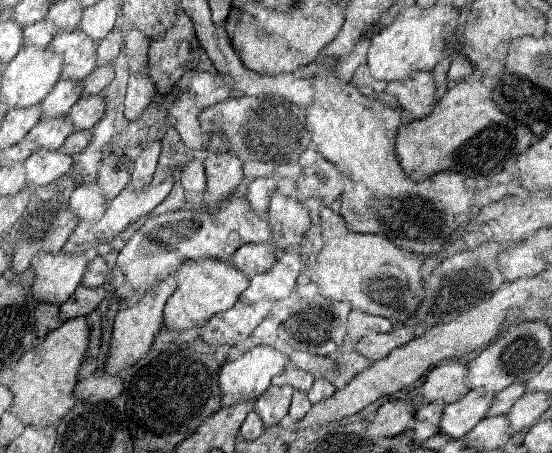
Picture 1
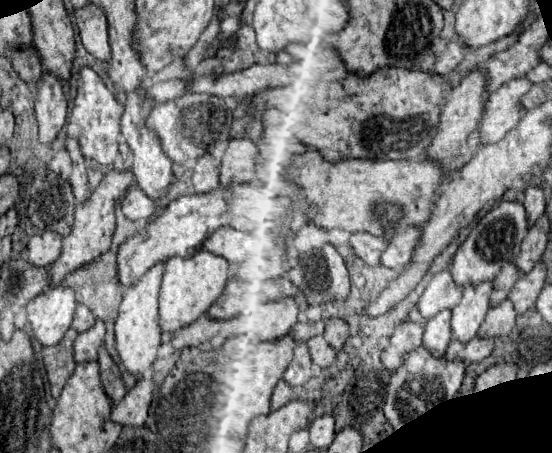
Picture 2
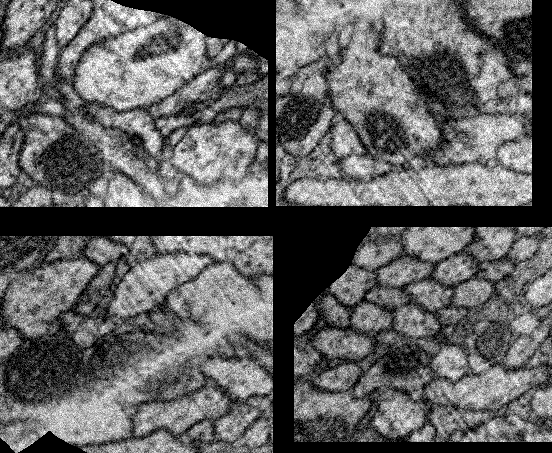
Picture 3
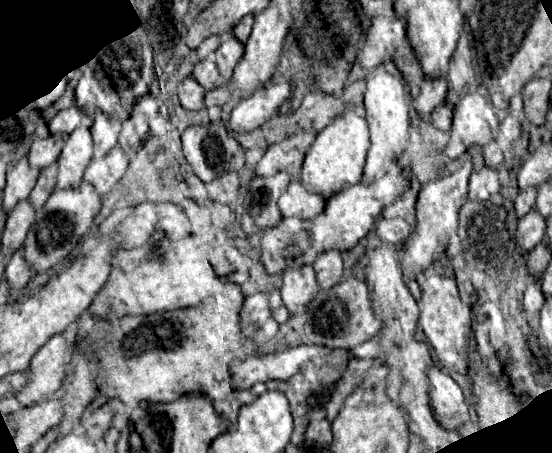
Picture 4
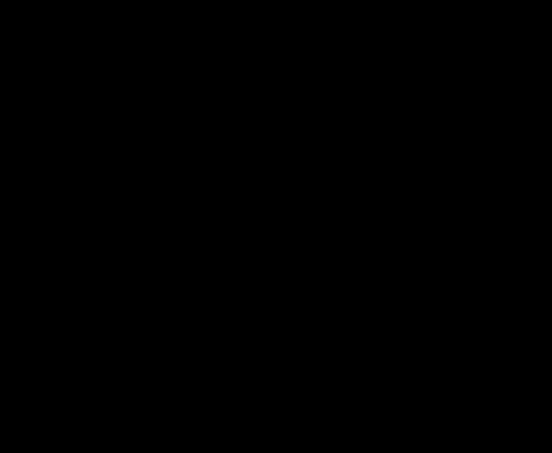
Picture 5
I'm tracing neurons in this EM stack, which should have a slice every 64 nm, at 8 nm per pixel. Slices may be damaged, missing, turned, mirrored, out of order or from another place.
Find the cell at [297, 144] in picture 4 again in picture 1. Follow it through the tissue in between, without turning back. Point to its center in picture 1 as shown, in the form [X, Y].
[234, 327]

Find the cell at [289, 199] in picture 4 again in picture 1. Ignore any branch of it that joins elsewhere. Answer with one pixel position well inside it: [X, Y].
[253, 260]

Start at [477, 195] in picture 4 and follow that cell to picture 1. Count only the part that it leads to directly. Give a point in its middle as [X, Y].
[86, 202]

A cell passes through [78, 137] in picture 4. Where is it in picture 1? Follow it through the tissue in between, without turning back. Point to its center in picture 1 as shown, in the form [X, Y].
[459, 418]

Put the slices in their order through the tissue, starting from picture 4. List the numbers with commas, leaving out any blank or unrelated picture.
4, 2, 3, 1

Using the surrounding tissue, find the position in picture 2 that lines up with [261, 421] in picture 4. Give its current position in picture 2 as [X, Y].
[284, 24]

